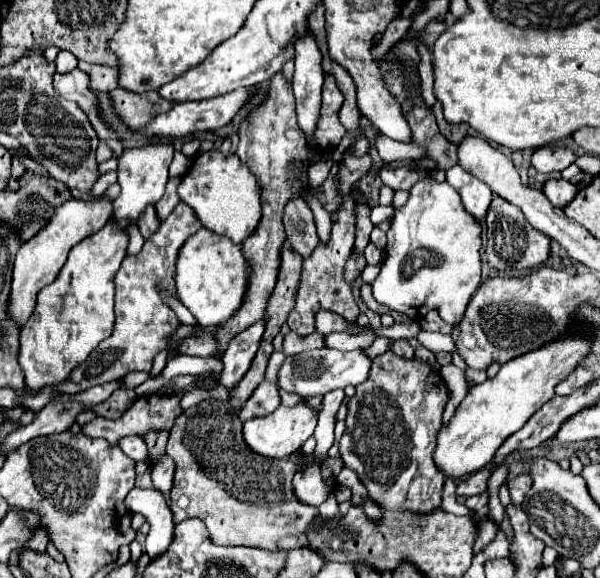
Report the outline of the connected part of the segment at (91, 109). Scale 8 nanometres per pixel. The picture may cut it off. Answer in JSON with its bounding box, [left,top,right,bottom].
[55,68,123,156]

